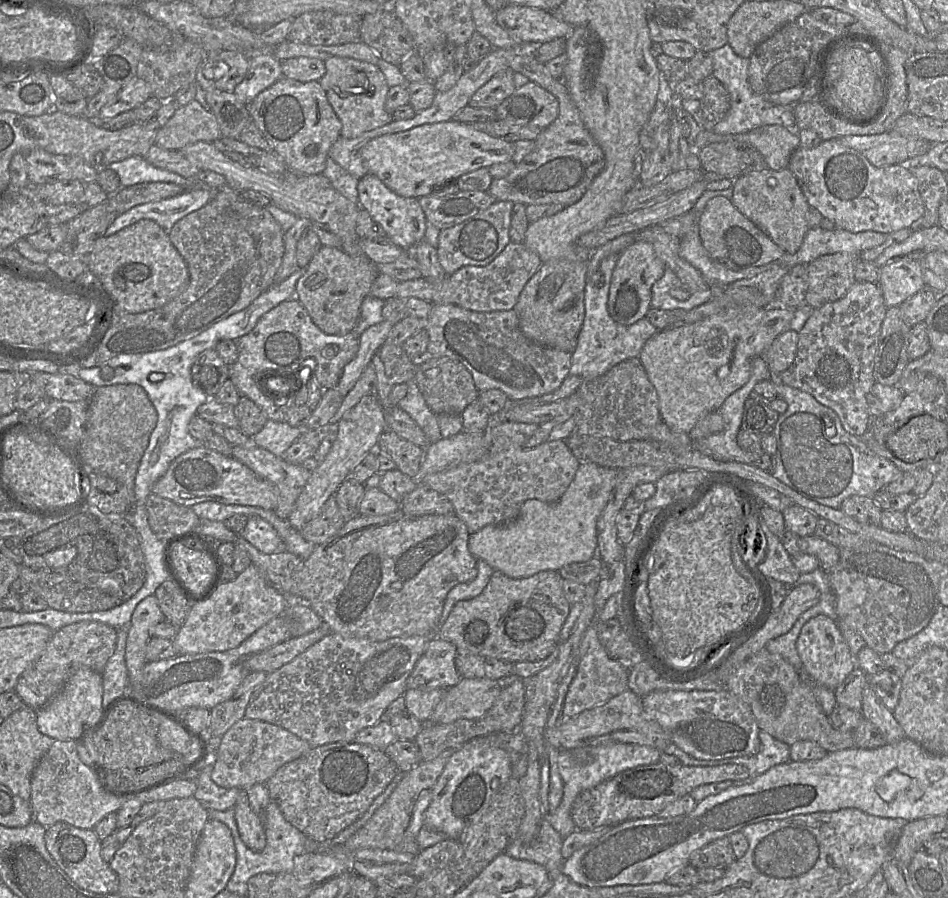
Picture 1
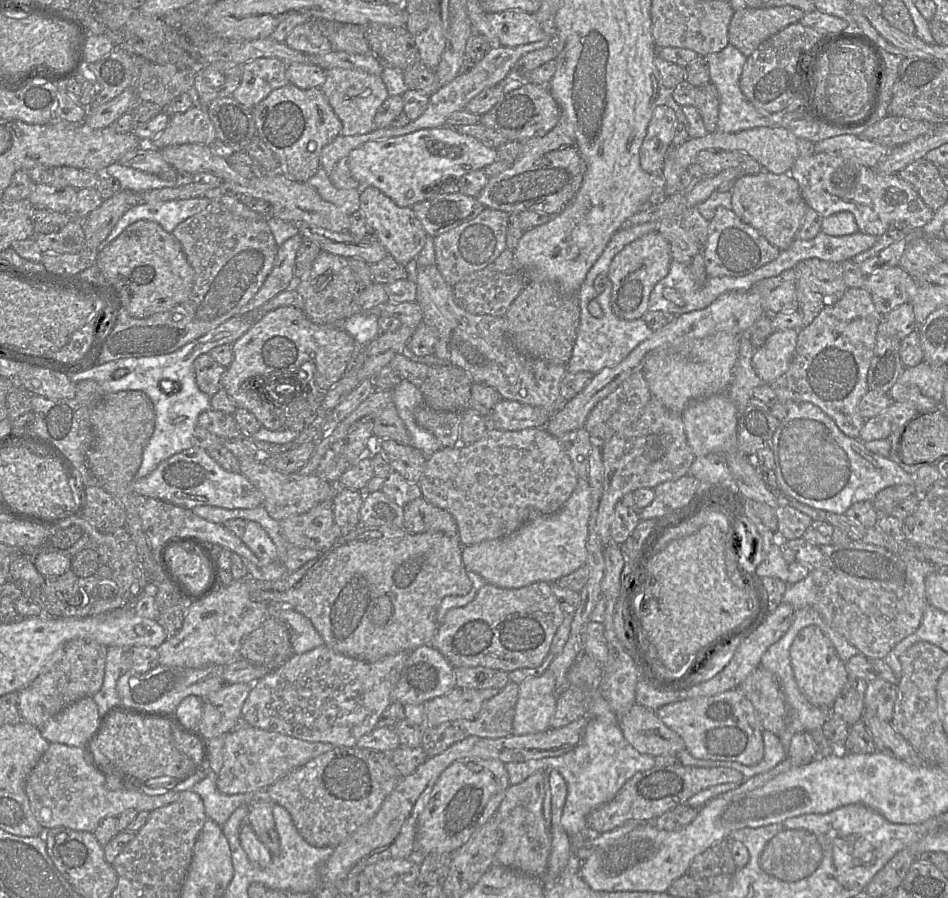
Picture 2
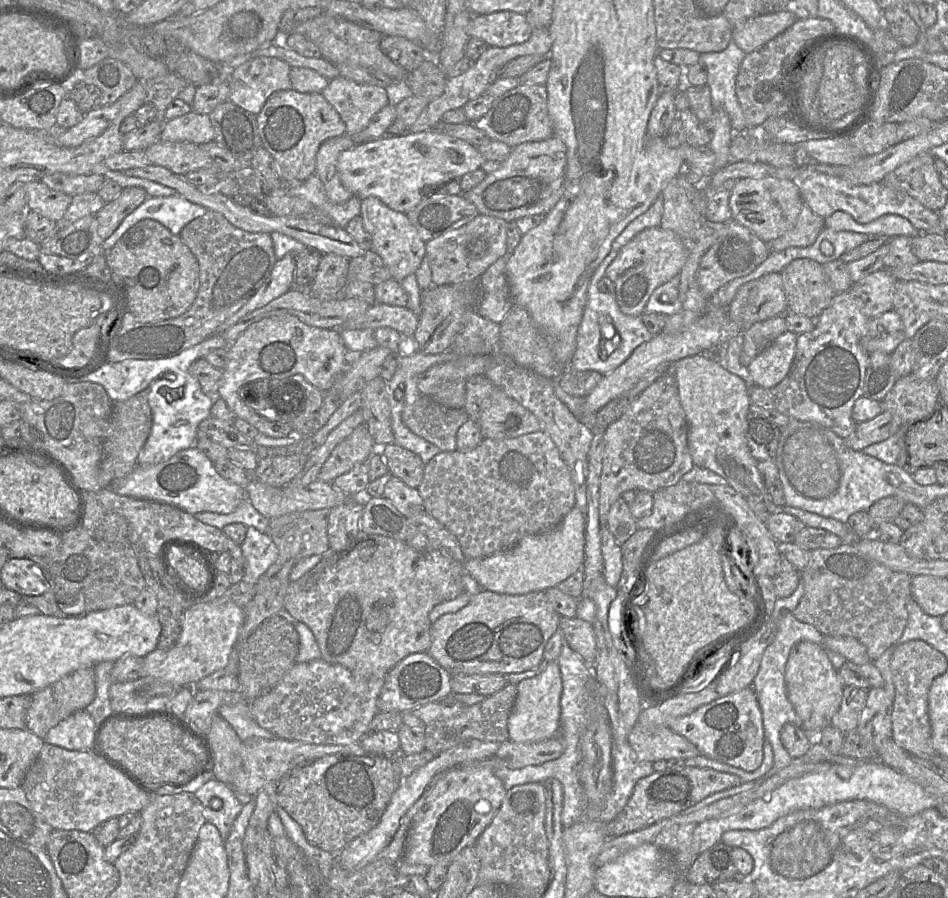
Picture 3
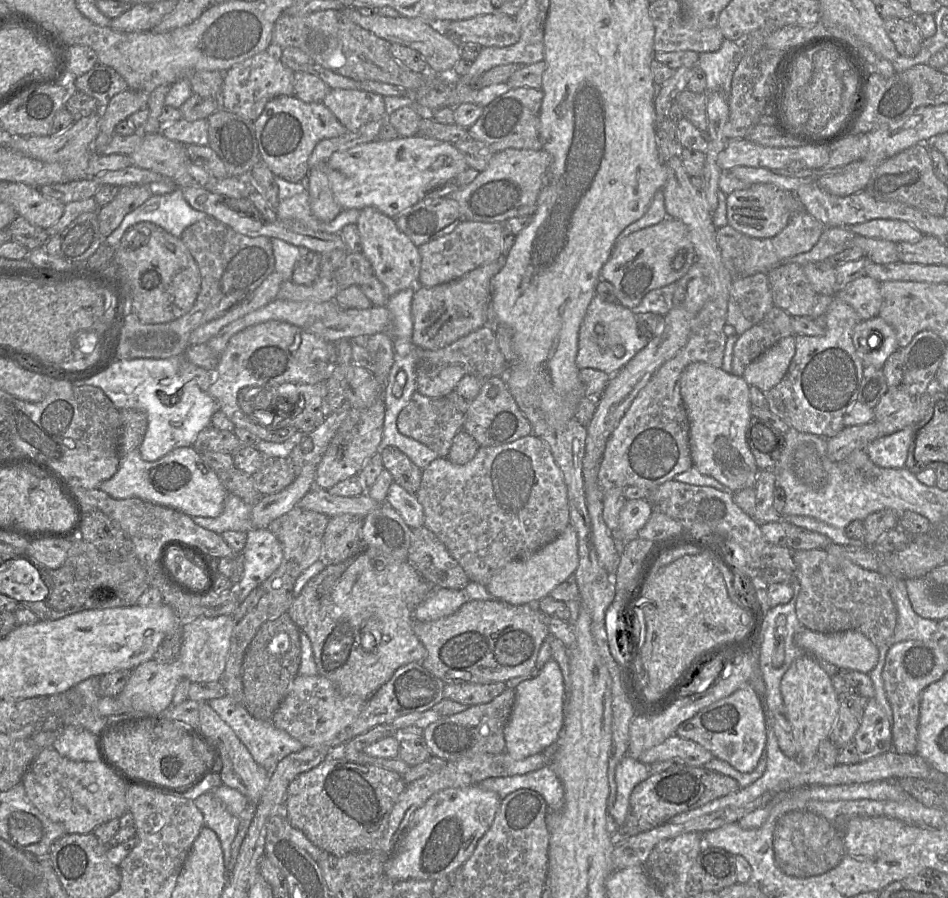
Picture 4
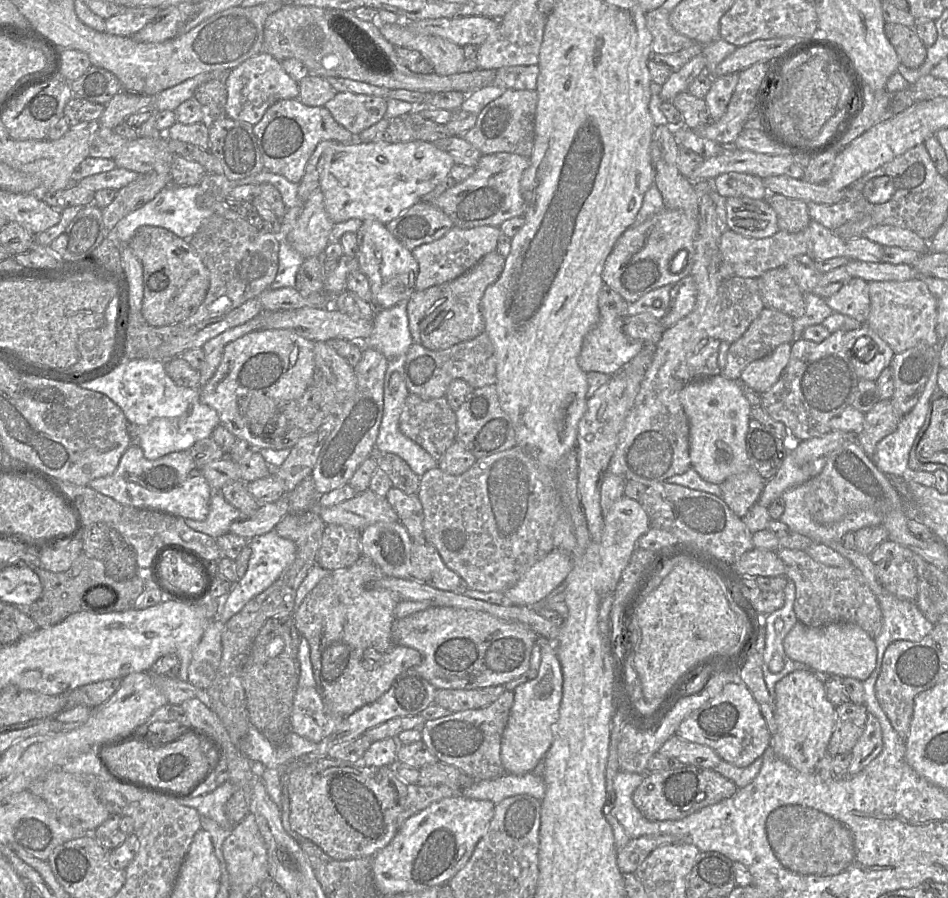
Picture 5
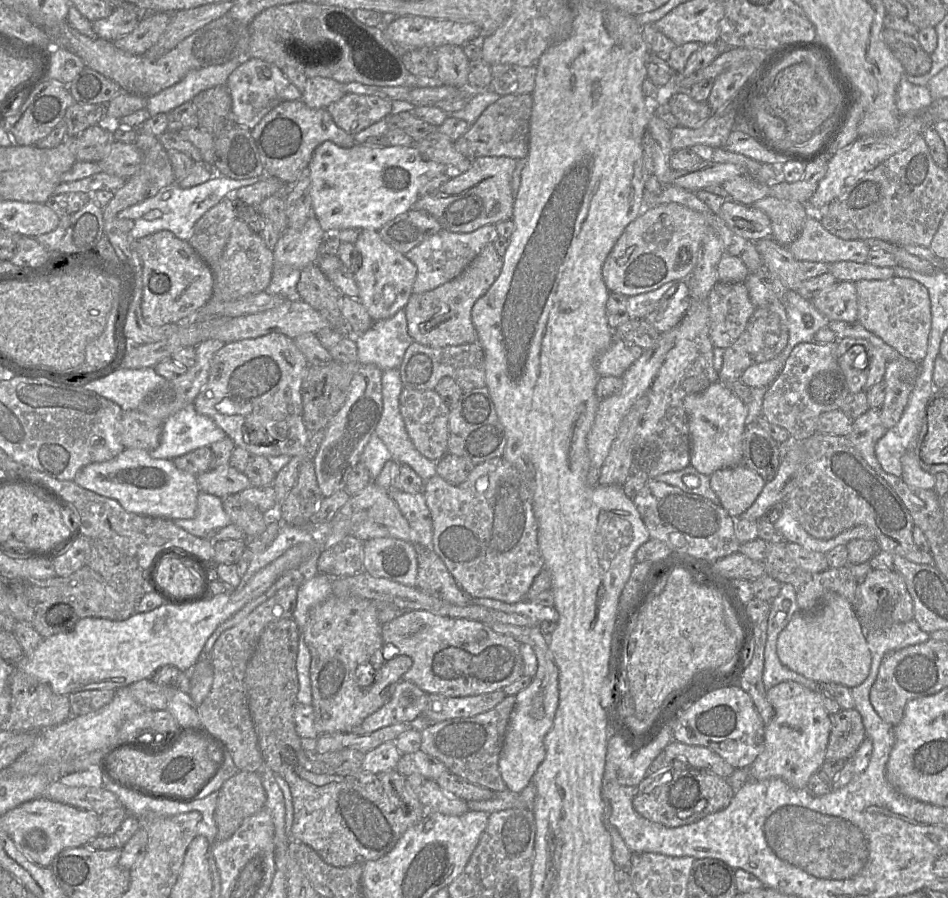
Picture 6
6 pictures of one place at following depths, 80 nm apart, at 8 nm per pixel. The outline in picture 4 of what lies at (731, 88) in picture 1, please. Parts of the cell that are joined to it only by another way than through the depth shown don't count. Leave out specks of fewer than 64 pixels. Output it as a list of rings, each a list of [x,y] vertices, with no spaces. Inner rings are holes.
[[[727,39],[723,40],[717,51],[699,54],[696,66],[706,75],[707,93],[719,92],[729,101],[732,78],[743,56],[744,49],[741,42]]]

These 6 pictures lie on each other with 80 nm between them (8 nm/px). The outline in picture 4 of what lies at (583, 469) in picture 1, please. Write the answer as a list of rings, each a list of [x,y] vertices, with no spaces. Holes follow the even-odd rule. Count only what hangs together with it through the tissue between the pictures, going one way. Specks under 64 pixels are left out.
[[[568,525],[552,542],[532,554],[516,559],[500,569],[486,585],[496,599],[511,605],[537,604],[559,584],[574,575],[579,563],[575,529]]]

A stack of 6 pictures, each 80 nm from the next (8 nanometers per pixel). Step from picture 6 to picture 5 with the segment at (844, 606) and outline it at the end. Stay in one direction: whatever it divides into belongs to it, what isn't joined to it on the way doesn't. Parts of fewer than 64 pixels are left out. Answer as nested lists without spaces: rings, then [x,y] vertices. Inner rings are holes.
[[[797,621],[784,638],[783,648],[789,658],[804,663],[818,675],[837,675],[860,681],[871,675],[877,660],[873,638],[857,624],[848,622],[811,627]]]

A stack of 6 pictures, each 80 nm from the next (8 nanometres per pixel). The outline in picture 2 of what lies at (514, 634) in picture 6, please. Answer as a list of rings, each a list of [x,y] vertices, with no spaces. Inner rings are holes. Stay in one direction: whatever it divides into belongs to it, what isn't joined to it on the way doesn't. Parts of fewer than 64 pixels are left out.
[[[549,668],[541,676],[519,683],[512,735],[534,734],[550,728],[557,694],[555,677]]]

